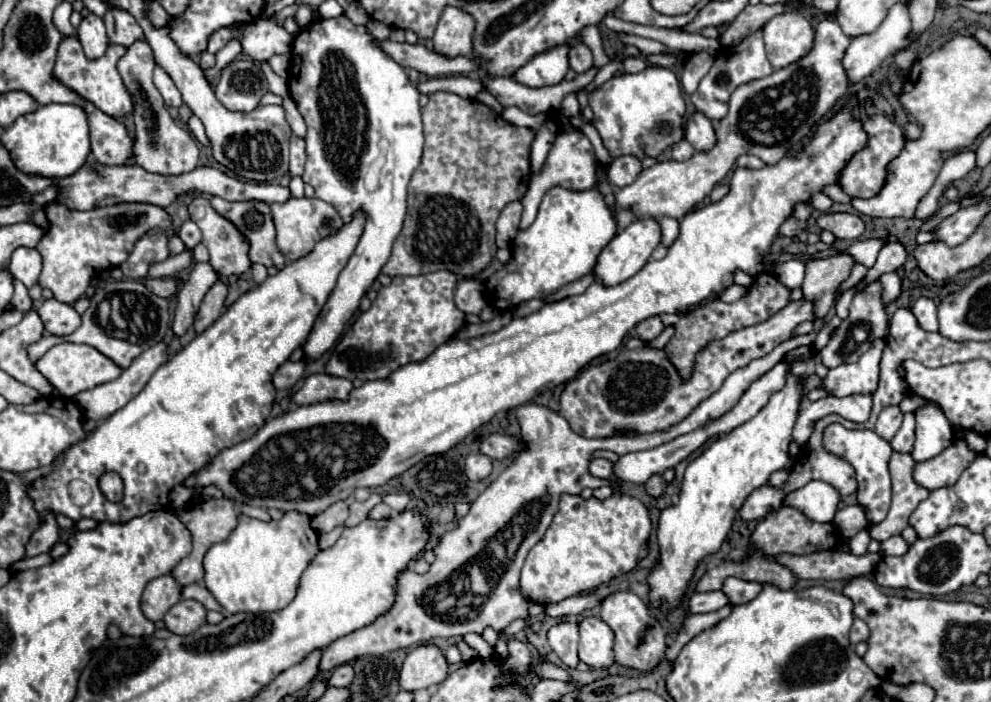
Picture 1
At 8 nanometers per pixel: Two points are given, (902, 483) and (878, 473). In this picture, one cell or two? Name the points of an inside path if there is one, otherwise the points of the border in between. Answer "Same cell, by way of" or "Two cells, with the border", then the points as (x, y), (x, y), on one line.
Two cells, with the border (870, 524), (883, 521), (890, 509), (890, 504), (892, 503), (892, 476), (889, 462), (894, 452)

